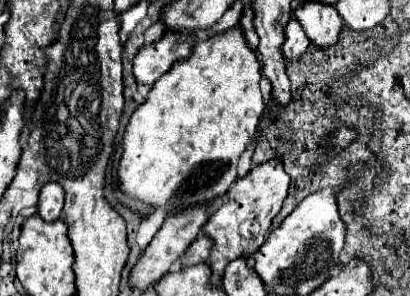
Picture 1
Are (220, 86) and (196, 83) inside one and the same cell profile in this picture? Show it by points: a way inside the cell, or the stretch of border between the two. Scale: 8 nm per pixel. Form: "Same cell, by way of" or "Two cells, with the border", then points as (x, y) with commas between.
Same cell, by way of (211, 100)

